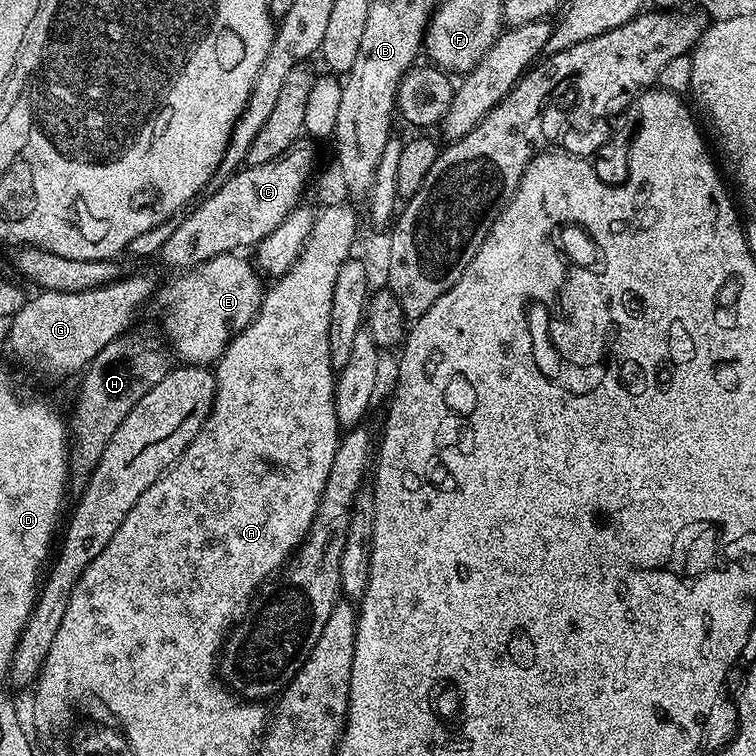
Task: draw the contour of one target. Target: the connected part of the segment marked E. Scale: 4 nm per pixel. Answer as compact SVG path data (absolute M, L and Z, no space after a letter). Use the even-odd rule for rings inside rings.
M226 252L210 258L205 264L181 271L168 288L161 287L155 293L154 304L160 307L160 324L164 327L162 336L177 361L215 365L233 336L255 318L266 288L260 285L262 276L257 265L240 256L243 255Z

